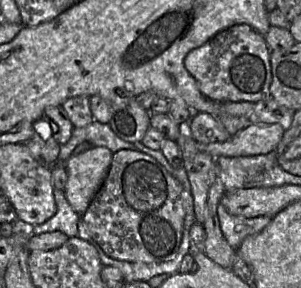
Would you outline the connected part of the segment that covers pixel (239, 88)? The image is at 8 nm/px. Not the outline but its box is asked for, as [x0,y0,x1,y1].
[184,24,271,103]

